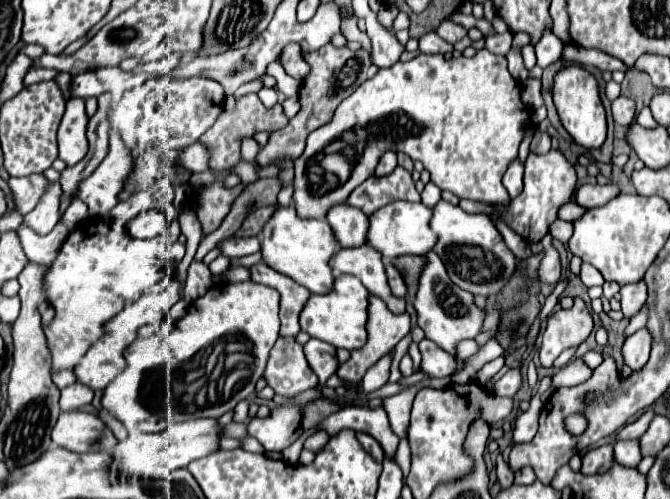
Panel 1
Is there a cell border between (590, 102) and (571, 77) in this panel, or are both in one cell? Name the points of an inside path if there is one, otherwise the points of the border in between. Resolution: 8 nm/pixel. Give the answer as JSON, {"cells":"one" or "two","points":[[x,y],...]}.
{"cells":"one","points":[[580,89]]}

